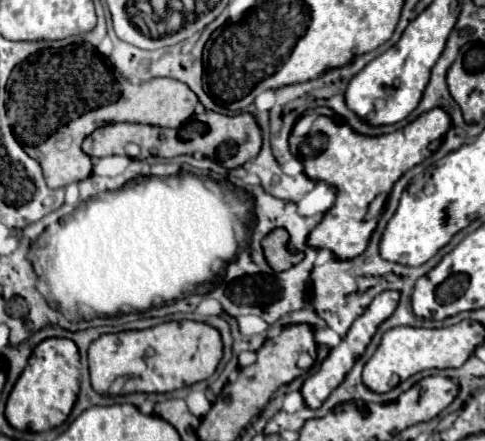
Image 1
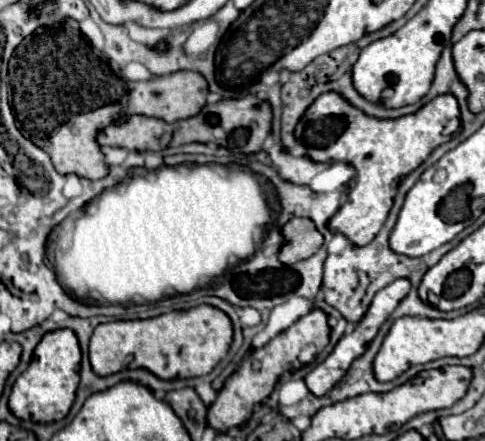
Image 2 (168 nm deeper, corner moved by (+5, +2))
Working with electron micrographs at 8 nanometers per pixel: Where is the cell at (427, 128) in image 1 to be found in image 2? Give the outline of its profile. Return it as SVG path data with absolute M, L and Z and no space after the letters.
M322 93L306 109L304 115L306 115L306 125L304 125L304 133L302 133L302 145L306 147L306 155L316 163L338 161L338 163L352 165L356 169L356 179L354 179L354 187L348 193L348 201L328 221L328 227L330 227L330 231L342 233L354 245L362 247L362 245L368 245L372 241L372 237L382 229L382 225L388 217L388 211L392 207L392 199L396 195L398 183L412 169L416 169L438 145L448 141L442 135L442 129L444 129L446 121L450 117L460 115L460 111L458 111L458 103L452 95L440 95L440 97L432 99L430 103L426 103L422 109L418 109L412 115L404 115L404 117L388 119L388 121L376 121L376 117L364 117L364 113L360 113L358 109L352 109L352 105L348 105L342 97L336 97L336 93Z

